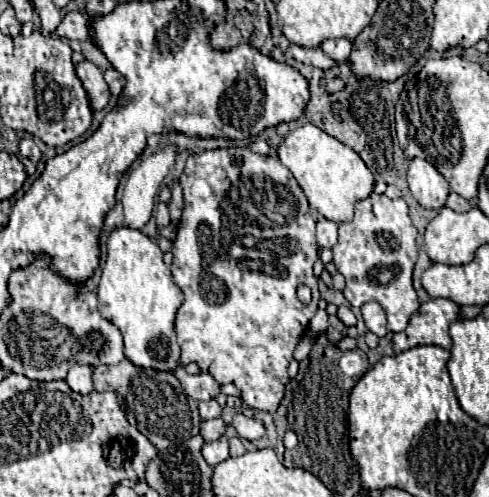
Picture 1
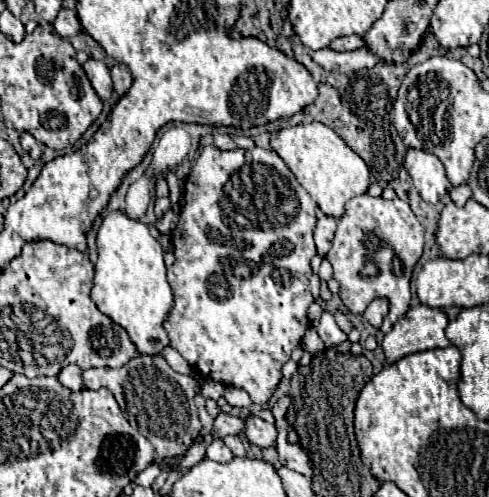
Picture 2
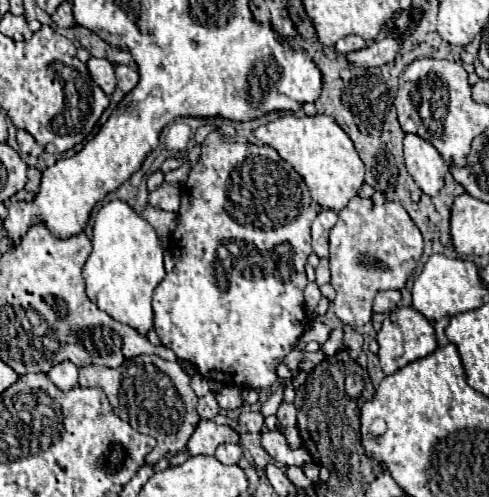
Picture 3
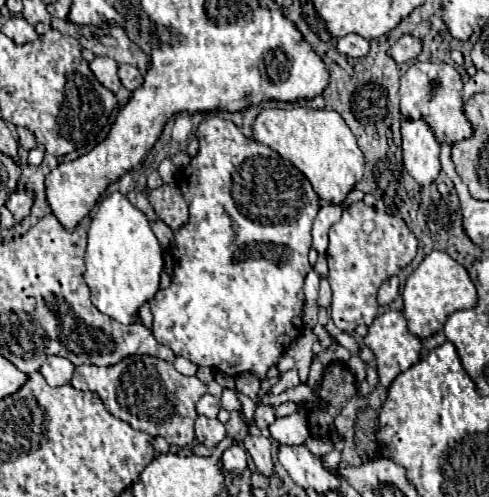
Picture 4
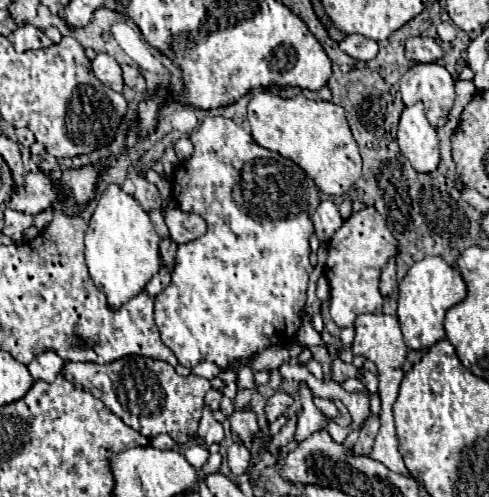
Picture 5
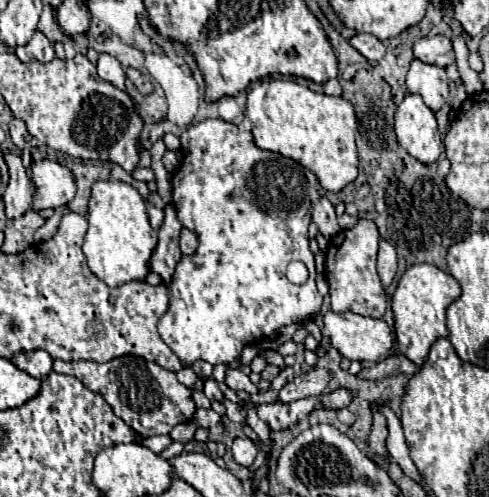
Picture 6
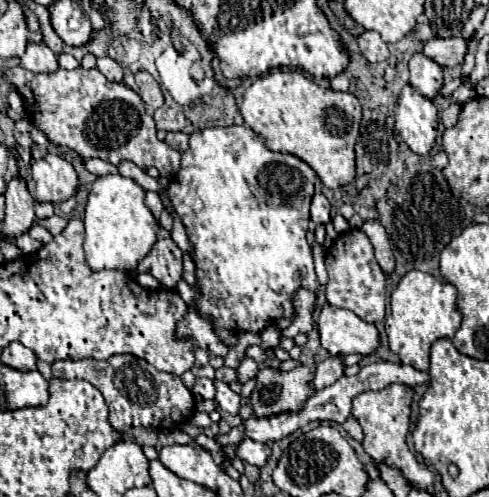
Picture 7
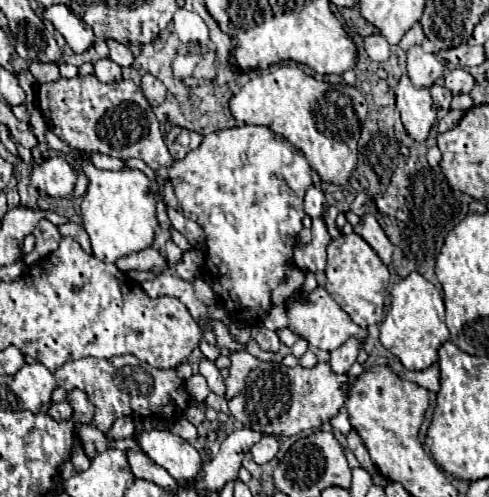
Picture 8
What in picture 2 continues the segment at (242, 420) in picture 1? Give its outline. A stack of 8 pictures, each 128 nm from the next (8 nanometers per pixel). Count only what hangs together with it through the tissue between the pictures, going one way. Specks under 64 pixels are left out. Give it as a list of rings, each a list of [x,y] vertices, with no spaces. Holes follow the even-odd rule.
[[[248,416],[246,418],[246,428],[242,432],[250,444],[256,444],[260,448],[272,448],[276,446],[276,426],[274,424],[268,424],[264,422],[262,418],[258,416]]]

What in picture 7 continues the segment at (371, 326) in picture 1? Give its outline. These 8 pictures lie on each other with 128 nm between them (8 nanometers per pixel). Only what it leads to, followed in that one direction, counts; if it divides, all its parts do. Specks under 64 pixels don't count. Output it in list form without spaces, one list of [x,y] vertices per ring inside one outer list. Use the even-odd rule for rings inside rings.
[[[368,220],[362,224],[362,232],[370,238],[374,250],[376,250],[376,260],[380,268],[390,274],[394,270],[394,254],[392,254],[392,244],[390,238],[384,230],[384,226],[378,220]]]

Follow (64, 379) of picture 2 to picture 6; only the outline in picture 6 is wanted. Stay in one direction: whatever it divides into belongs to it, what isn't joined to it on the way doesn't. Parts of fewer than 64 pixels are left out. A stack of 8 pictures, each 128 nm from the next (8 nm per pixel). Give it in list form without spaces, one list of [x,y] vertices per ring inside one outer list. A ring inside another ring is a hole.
[[[30,350],[30,352],[18,352],[12,358],[12,364],[18,366],[20,370],[28,372],[34,378],[44,378],[52,370],[52,358],[44,350]]]

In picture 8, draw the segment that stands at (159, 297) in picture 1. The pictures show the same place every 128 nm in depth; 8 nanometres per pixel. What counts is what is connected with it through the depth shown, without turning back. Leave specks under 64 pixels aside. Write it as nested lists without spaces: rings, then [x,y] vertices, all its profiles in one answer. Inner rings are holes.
[[[82,152],[74,154],[78,166],[90,178],[88,192],[82,198],[82,224],[90,236],[94,256],[102,262],[114,262],[122,256],[148,248],[154,240],[156,228],[158,184],[148,180],[144,172],[132,168],[120,168],[116,172],[98,170],[88,160],[82,160],[82,156]]]

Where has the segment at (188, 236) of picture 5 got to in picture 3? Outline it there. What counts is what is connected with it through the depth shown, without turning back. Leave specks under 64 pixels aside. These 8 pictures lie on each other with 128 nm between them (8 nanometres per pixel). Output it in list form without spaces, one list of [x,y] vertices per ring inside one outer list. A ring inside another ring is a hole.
[[[162,182],[162,186],[158,186],[154,192],[150,192],[150,200],[148,200],[154,208],[166,210],[166,212],[178,212],[180,208],[180,190],[168,182]]]

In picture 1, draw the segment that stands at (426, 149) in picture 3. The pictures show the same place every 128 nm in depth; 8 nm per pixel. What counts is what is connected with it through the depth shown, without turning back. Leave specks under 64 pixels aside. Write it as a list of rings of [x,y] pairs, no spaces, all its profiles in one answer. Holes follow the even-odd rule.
[[[410,158],[408,166],[408,186],[412,196],[424,206],[424,208],[442,208],[450,184],[444,180],[444,176],[436,170],[434,164],[430,164],[424,158]]]

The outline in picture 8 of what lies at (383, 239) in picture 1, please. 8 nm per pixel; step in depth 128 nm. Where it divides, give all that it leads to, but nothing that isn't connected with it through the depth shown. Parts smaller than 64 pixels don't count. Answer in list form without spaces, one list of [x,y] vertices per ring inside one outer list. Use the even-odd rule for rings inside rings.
[[[342,234],[328,244],[328,264],[326,264],[326,290],[332,300],[352,318],[354,324],[366,328],[370,324],[380,324],[384,320],[384,292],[388,286],[388,268],[368,246],[368,242],[358,234]]]

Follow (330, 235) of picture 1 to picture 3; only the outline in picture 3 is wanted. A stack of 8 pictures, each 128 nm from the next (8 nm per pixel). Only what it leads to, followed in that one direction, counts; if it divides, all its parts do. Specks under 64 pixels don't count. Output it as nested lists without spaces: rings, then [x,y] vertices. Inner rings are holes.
[[[322,210],[312,222],[312,248],[320,258],[328,258],[328,232],[336,220],[338,214],[334,210]]]

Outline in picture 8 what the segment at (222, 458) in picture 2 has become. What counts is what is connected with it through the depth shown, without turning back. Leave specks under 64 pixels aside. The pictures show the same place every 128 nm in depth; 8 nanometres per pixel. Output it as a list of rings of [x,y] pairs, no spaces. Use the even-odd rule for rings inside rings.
[[[262,436],[260,442],[252,446],[252,456],[256,464],[266,464],[270,462],[278,452],[278,440],[276,436]]]

